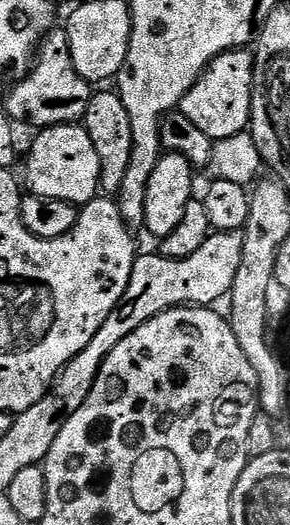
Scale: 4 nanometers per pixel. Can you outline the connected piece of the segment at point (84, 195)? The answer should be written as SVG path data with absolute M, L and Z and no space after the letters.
M85 124L47 125L35 133L38 134L35 135L34 142L30 145L30 154L26 157L26 181L24 177L25 188L33 196L64 199L64 203L79 207L99 196L102 184L100 155L96 155L96 146L92 144L92 139L88 139Z

